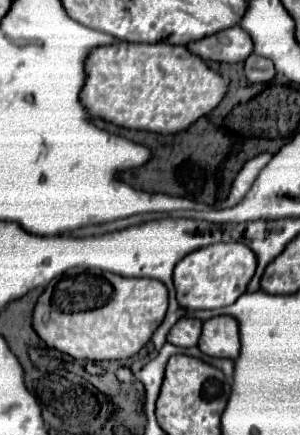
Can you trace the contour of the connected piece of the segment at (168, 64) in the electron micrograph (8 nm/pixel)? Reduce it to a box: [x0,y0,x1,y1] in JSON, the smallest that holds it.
[80,41,226,135]

